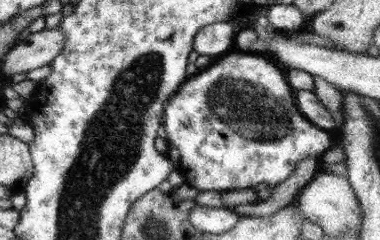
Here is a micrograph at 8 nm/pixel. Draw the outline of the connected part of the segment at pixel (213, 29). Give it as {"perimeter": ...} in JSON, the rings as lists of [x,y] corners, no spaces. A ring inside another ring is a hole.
{"perimeter":[[[229,21],[210,24],[196,33],[193,50],[199,55],[218,58],[235,45],[235,35],[235,26]]]}

